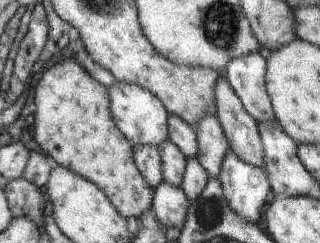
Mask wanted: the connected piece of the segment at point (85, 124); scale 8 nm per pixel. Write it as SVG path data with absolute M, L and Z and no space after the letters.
M75 56L55 63L39 79L35 86L34 103L37 110L34 116L34 139L45 153L69 171L82 175L86 180L94 183L107 196L113 207L121 217L137 218L144 211L152 207L154 189L149 187L147 180L137 169L134 160L134 151L130 141L115 125L109 107L108 89L91 77L85 68L79 65Z

